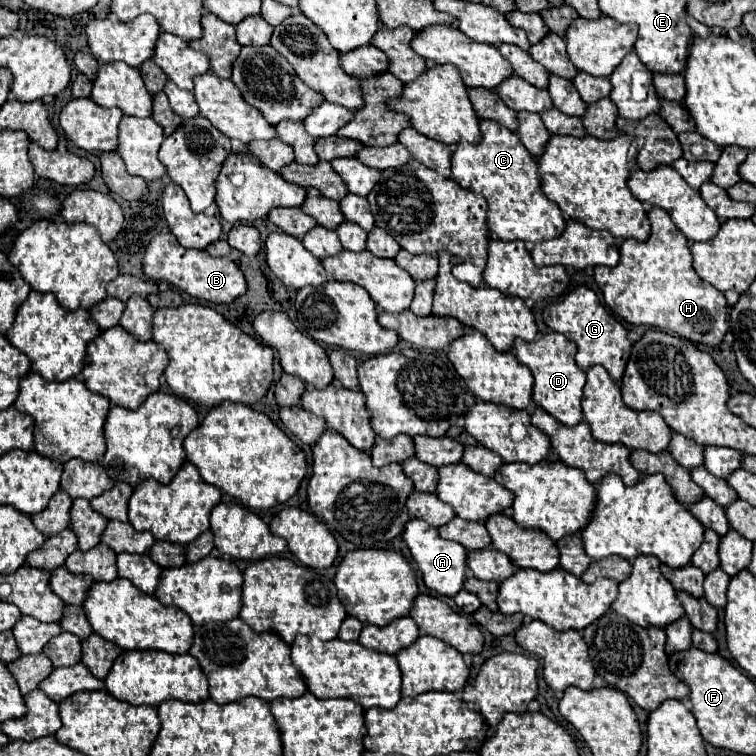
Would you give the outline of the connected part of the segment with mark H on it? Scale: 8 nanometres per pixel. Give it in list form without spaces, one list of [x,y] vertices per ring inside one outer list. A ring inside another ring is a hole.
[[[661,207],[647,211],[651,235],[647,241],[625,239],[621,259],[615,267],[595,267],[595,281],[611,313],[633,325],[651,325],[665,333],[679,335],[693,343],[715,347],[727,331],[727,301],[719,289],[705,283],[691,267],[687,237],[675,227],[669,213]]]

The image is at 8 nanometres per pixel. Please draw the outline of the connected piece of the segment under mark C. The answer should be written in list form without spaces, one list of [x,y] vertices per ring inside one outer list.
[[[479,121],[481,141],[455,143],[451,155],[451,173],[457,183],[463,183],[465,189],[473,189],[487,201],[487,225],[489,231],[503,241],[545,241],[559,237],[565,227],[561,209],[541,193],[537,179],[537,161],[521,145],[519,137],[497,125],[497,121]]]

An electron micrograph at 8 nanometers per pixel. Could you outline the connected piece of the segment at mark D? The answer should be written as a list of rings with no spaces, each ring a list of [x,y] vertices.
[[[545,333],[535,341],[515,339],[513,351],[517,361],[529,367],[535,377],[533,401],[549,415],[553,415],[559,423],[569,427],[577,425],[583,419],[581,397],[583,397],[583,385],[585,385],[585,371],[579,369],[575,363],[575,353],[577,353],[575,345],[559,333]]]

